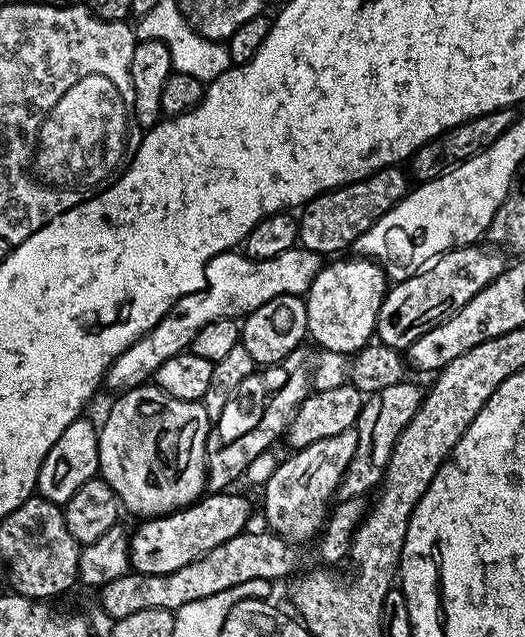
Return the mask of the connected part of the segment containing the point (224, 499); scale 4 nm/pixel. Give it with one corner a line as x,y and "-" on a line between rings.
209,492
192,506
175,510
172,514
153,516
139,530
129,535
129,564
139,574
166,574
199,560
211,548
227,544
235,536
246,533
249,513
253,506
241,494

